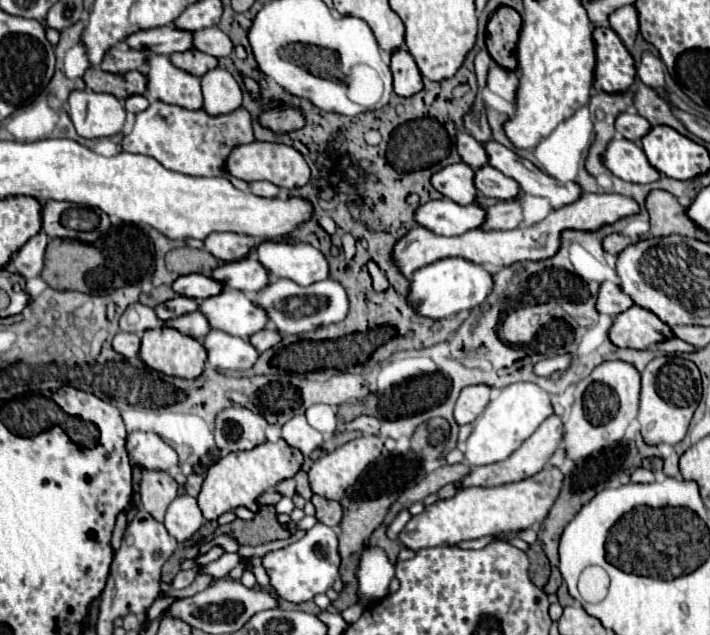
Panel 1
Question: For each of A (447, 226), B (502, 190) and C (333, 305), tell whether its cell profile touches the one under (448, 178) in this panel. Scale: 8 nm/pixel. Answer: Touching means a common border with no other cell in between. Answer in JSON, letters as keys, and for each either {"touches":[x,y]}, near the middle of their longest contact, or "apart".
{"A":{"touches":[456,201]},"B":{"touches":[474,183]},"C":"apart"}

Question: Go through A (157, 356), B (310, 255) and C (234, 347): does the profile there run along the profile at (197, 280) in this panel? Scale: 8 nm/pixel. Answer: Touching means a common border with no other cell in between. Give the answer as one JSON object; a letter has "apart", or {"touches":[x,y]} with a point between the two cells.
{"A":"apart","B":"apart","C":"apart"}

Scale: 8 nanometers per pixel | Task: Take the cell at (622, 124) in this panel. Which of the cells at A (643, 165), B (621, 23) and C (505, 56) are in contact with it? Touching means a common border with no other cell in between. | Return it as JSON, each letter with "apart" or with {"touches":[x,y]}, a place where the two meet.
{"A":{"touches":[629,140]},"B":"apart","C":"apart"}

